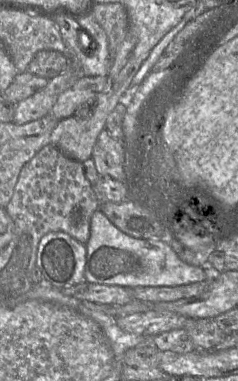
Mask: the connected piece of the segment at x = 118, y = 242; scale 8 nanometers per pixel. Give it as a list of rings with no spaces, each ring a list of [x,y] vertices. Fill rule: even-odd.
[[[100,210],[91,217],[90,238],[86,244],[85,278],[87,282],[125,287],[179,286],[209,278],[208,267],[182,261],[172,247],[159,239],[139,239],[119,230]]]

